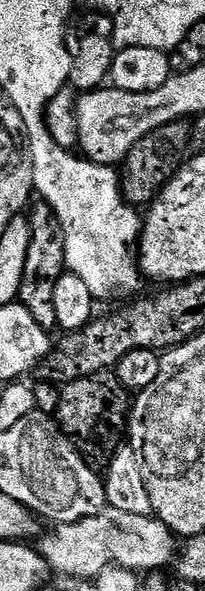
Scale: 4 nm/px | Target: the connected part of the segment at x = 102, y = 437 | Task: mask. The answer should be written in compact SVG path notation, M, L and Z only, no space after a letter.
M111 373L95 374L82 380L63 383L61 403L54 415L63 434L84 442L108 442L112 434L125 429L130 414L130 394Z

